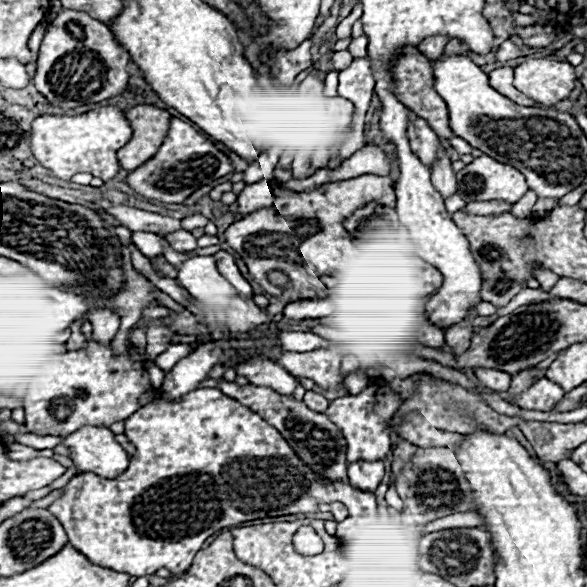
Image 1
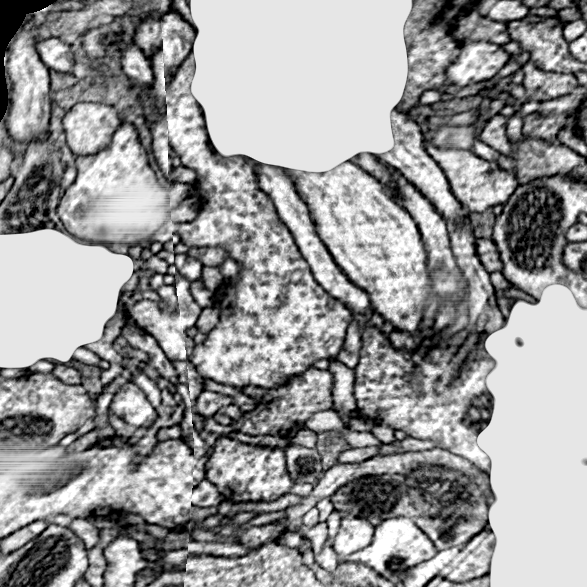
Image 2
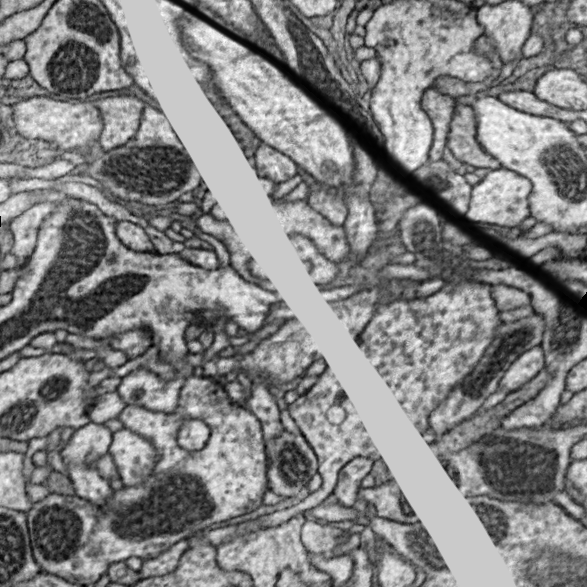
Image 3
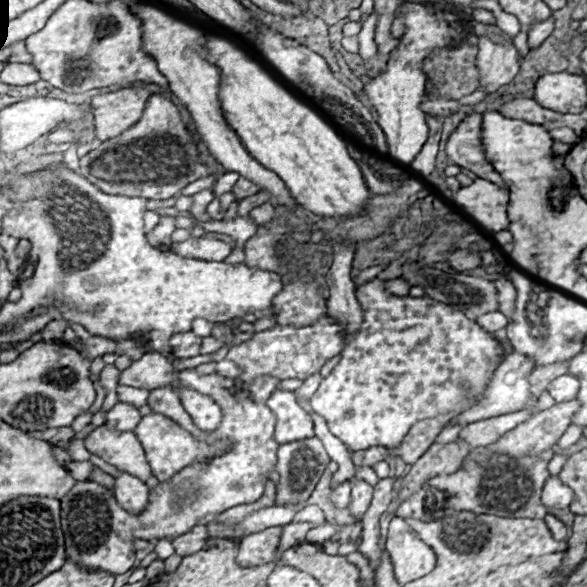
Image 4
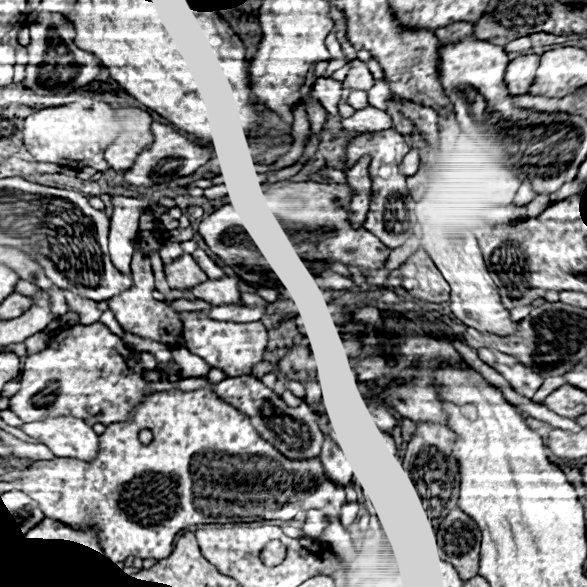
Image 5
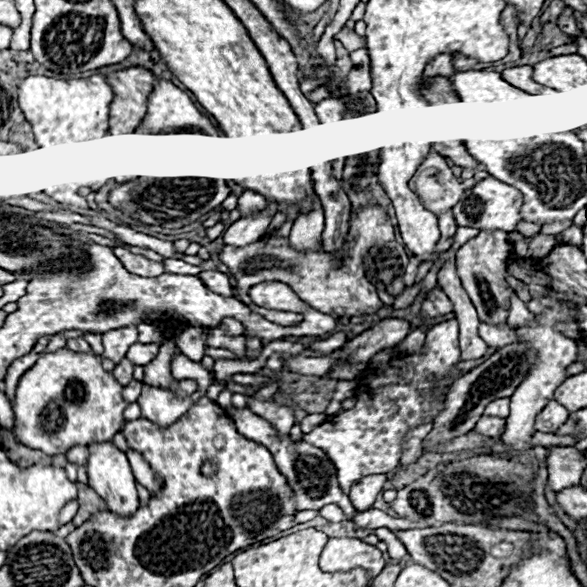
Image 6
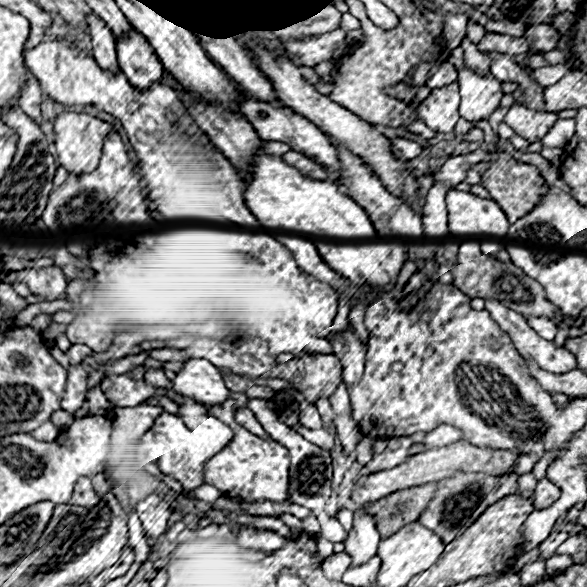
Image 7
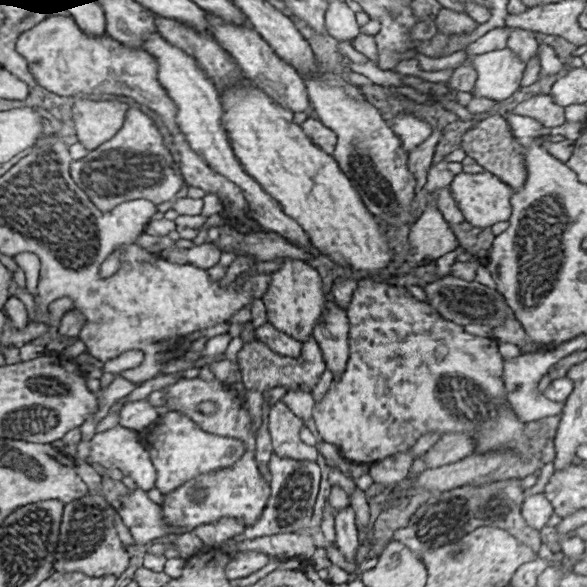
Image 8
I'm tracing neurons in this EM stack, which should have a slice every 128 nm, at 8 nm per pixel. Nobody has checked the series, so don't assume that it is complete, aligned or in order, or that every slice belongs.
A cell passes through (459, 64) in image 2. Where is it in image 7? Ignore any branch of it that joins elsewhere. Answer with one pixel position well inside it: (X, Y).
(478, 98)

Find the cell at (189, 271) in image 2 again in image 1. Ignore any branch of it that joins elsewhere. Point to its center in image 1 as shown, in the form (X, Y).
(227, 267)

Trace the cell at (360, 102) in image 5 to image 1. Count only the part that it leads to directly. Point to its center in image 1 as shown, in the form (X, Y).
(332, 84)

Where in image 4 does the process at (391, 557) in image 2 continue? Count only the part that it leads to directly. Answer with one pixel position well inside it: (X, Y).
(411, 559)

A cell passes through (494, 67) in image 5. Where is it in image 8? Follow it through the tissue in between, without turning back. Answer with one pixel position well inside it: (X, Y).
(557, 290)

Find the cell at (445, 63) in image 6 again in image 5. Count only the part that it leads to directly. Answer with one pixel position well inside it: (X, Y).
(448, 34)

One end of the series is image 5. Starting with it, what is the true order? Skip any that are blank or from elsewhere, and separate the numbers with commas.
5, 1, 6, 3, 4, 8, 7, 2

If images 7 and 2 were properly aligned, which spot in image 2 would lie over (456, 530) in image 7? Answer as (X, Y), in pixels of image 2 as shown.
(449, 534)

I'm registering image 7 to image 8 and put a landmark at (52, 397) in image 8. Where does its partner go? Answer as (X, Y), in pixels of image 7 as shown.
(33, 373)

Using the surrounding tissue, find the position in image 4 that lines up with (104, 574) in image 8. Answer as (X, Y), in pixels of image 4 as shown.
(104, 574)

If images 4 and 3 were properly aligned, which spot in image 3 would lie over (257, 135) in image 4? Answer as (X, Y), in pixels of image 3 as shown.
(274, 128)

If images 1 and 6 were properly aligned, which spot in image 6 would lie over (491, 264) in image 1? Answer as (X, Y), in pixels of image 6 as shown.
(490, 289)

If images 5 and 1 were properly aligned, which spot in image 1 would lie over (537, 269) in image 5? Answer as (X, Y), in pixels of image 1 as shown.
(543, 258)

